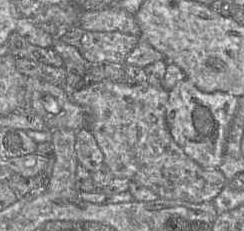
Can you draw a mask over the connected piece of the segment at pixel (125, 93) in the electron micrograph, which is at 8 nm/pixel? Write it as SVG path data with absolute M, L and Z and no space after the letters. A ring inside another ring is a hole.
M104 80L77 89L70 99L87 112L87 126L114 178L140 183L162 199L209 202L228 182L220 169L204 169L173 139L166 122L169 92L162 85L116 83Z

